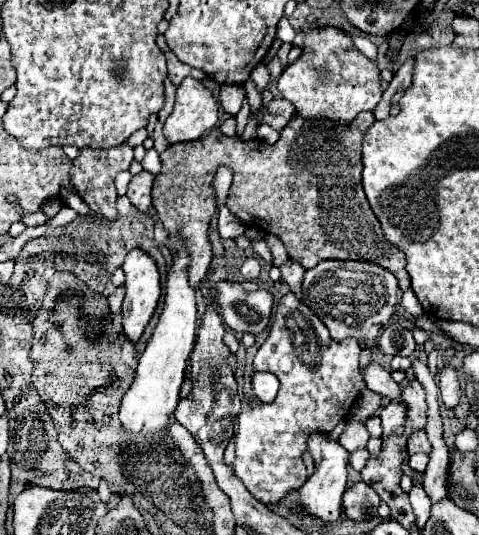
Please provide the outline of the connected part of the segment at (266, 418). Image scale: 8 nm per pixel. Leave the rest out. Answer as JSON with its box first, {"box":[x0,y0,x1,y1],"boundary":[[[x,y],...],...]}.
{"box":[234,292,364,504],"boundary":[[[290,292],[284,296],[276,308],[274,324],[270,328],[270,336],[254,356],[254,368],[262,372],[272,372],[280,380],[278,396],[272,404],[262,404],[260,408],[244,410],[238,416],[238,430],[234,434],[234,470],[236,476],[244,482],[250,494],[262,504],[278,504],[288,492],[298,490],[308,474],[302,462],[302,454],[306,452],[308,436],[316,432],[332,432],[338,422],[346,420],[352,406],[356,404],[360,392],[364,390],[364,380],[360,378],[358,366],[360,348],[356,340],[336,342],[330,338],[328,328],[314,316],[314,312],[300,304],[298,298]]]}

